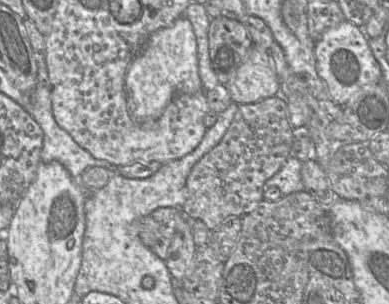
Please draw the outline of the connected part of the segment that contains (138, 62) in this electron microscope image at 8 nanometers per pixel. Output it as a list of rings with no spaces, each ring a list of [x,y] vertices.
[[[181,16],[173,25],[159,29],[148,38],[128,66],[124,89],[128,112],[139,124],[158,119],[176,95],[204,90],[198,72],[196,37],[186,16]]]

